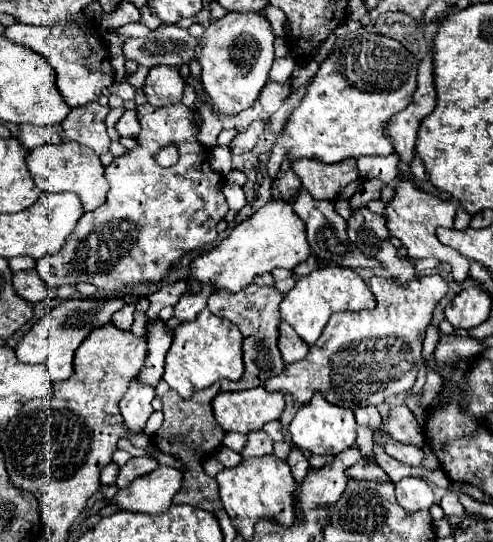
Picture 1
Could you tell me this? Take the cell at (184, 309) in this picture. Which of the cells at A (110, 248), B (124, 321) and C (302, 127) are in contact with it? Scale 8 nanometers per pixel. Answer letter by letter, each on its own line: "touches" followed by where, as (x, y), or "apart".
A: apart
B: apart
C: apart

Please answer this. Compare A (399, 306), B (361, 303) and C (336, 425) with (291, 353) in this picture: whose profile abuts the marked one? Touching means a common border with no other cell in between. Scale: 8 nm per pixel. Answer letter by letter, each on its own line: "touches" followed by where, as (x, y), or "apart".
A: touches (301, 358)
B: touches (296, 333)
C: apart

